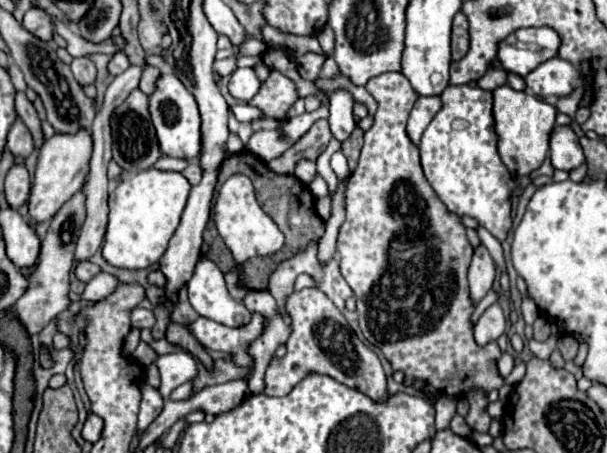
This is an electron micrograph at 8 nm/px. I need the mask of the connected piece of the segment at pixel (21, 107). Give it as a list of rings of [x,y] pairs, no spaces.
[[[18,91],[18,93],[16,93],[16,113],[18,113],[18,117],[26,123],[28,131],[32,133],[36,147],[40,147],[40,145],[44,143],[44,137],[42,137],[42,131],[40,131],[40,119],[38,119],[32,103],[26,99],[24,91]]]

